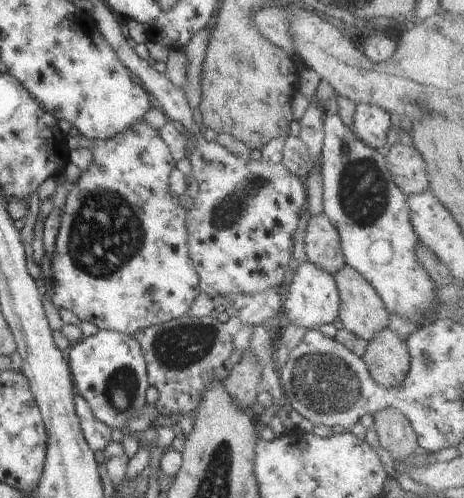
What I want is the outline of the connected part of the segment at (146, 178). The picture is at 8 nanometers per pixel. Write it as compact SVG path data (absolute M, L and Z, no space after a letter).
M144 119L128 127L126 131L114 135L110 139L92 138L88 141L88 149L92 153L92 164L86 171L81 171L80 179L74 187L70 187L66 205L63 207L60 219L60 227L56 235L55 251L50 255L49 277L52 278L52 296L50 301L57 310L68 309L78 319L90 321L99 330L114 330L132 337L137 331L155 326L160 323L174 321L186 315L190 311L192 302L201 292L198 287L198 273L190 255L188 255L188 231L186 231L187 210L179 202L178 197L170 189L169 177L172 170L176 168L177 160L172 157L168 146L162 141L159 131L148 125Z

